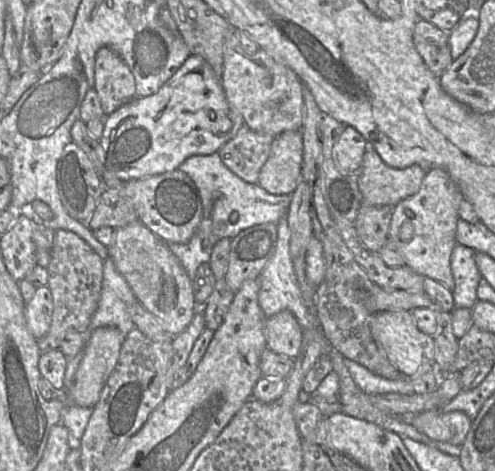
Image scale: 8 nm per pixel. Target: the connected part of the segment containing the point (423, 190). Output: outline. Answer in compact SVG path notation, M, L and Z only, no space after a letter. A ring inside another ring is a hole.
M442 168L426 170L419 190L393 206L388 239L401 251L405 266L424 277L432 278L449 290L454 288L450 257L456 245L455 233L458 220L458 207L464 199L456 184ZM405 221L410 221L414 228L410 241L399 238L399 229Z

